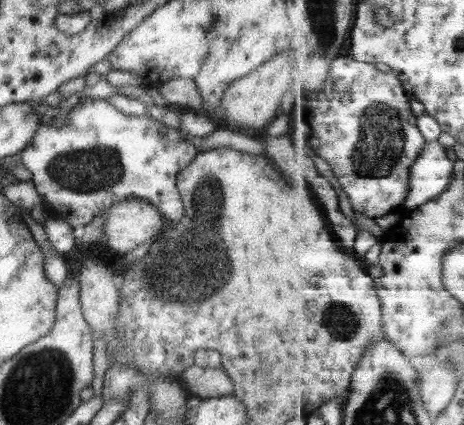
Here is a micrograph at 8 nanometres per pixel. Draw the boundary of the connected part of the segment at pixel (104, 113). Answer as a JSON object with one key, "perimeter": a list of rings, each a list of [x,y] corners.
{"perimeter":[[[79,97],[78,103],[69,109],[68,120],[66,120],[64,124],[60,124],[60,126],[40,124],[40,126],[38,126],[38,131],[33,136],[33,141],[29,142],[21,152],[16,154],[16,156],[18,156],[18,161],[25,167],[25,170],[31,173],[34,187],[40,194],[41,199],[45,202],[44,212],[47,218],[61,218],[61,220],[66,220],[67,224],[73,229],[87,225],[95,216],[99,216],[101,212],[107,211],[112,204],[127,198],[148,201],[157,208],[158,212],[167,222],[177,223],[181,221],[181,219],[183,219],[184,206],[181,202],[178,190],[176,189],[176,176],[181,169],[185,168],[187,164],[193,160],[193,157],[197,153],[198,151],[195,149],[195,145],[185,141],[175,129],[165,127],[162,123],[159,123],[159,121],[149,116],[125,116],[117,112],[108,102],[105,102],[105,99]]]}

